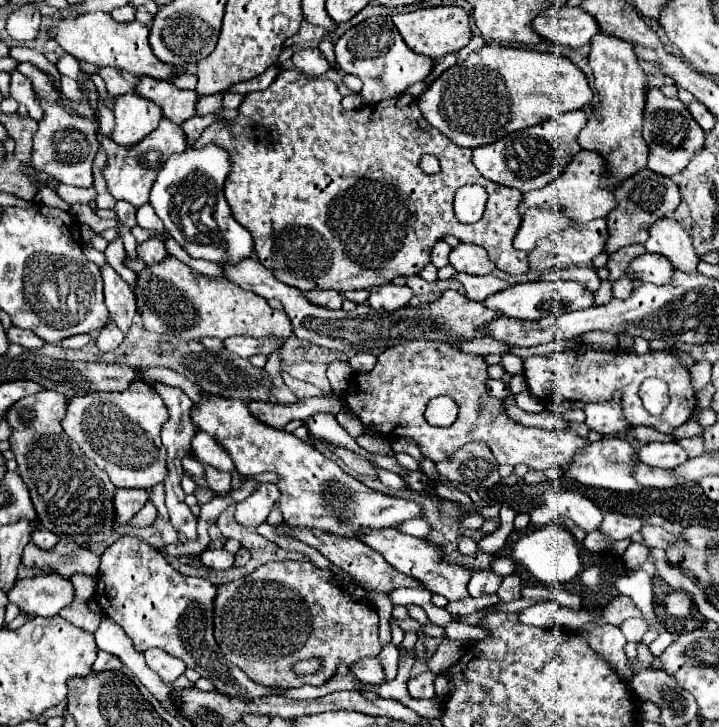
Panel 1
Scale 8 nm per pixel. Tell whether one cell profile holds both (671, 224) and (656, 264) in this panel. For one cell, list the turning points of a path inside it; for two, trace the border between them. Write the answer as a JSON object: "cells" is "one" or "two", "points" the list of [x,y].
{"cells":"two","points":[[644,250],[649,253],[658,253],[659,255],[666,257],[666,260],[670,261],[672,268],[676,270]]}

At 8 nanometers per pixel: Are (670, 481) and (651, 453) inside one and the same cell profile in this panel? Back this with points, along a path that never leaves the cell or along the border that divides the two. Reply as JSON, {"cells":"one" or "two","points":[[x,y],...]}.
{"cells":"two","points":[[638,461],[641,461],[641,463],[645,463],[645,465],[650,465],[651,467],[660,467],[661,469],[672,470]]}

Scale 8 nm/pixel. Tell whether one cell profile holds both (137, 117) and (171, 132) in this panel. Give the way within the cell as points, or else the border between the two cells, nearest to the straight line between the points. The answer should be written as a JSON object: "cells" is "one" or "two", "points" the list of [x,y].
{"cells":"two","points":[[111,139],[115,143],[122,145],[122,148],[133,148],[147,137],[149,133],[157,129],[163,117]]}

